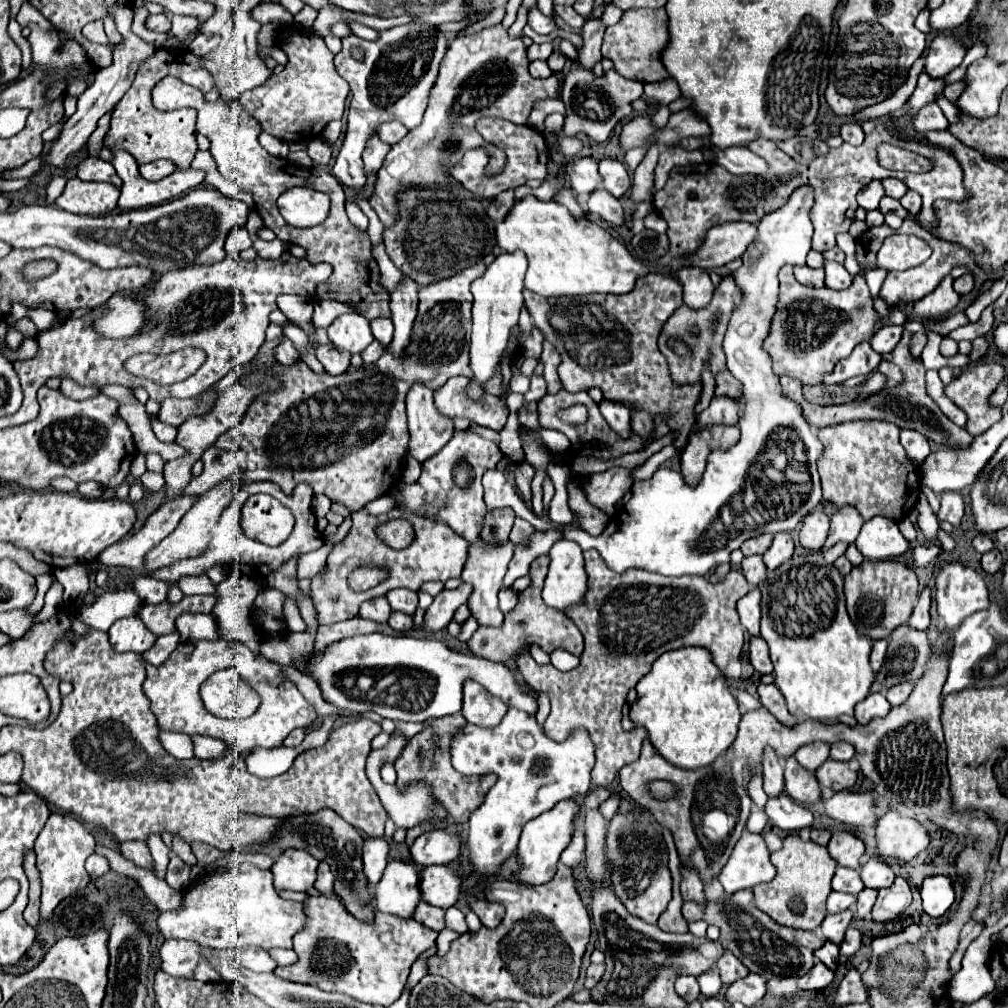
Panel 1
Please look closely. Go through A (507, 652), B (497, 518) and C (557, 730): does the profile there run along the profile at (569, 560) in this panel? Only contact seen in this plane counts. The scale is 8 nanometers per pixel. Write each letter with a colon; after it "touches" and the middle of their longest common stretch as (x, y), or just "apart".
A: touches (543, 586)
B: apart
C: touches (586, 582)

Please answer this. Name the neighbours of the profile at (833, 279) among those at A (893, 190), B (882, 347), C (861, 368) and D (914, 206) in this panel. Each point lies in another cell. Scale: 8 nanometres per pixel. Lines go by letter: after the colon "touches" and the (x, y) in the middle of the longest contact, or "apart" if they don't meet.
A: apart
B: apart
C: apart
D: apart

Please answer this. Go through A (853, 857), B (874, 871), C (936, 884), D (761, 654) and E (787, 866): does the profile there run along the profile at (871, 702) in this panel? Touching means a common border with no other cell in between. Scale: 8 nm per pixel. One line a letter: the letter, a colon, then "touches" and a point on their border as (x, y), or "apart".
A: apart
B: apart
C: apart
D: apart
E: apart

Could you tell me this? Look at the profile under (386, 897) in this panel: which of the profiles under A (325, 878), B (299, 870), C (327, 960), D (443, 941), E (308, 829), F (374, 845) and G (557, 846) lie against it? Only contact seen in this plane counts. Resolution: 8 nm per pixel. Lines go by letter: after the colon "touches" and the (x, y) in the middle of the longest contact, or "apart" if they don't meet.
A: apart
B: apart
C: touches (393, 915)
D: apart
E: touches (373, 901)
F: touches (382, 873)
G: apart

